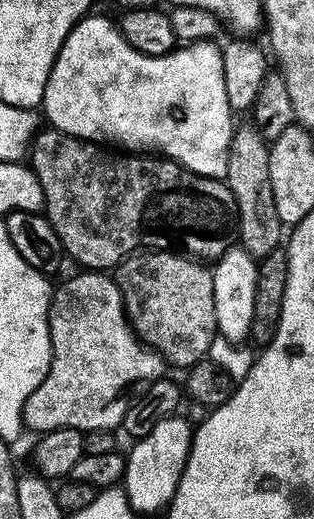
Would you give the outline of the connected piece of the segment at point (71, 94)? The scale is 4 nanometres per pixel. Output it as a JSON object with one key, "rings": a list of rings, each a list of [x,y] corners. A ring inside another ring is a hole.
{"rings":[[[83,17],[73,26],[56,56],[42,97],[41,109],[46,110],[50,121],[47,123],[74,138],[111,147],[123,146],[126,152],[157,152],[194,174],[225,179],[230,142],[236,131],[228,92],[224,92],[221,49],[214,47],[213,41],[203,40],[197,43],[198,50],[175,48],[169,54],[153,58],[129,46],[115,23],[113,26],[106,18],[90,17]],[[169,66],[174,69],[174,82],[178,85],[174,102],[182,111],[170,110],[170,74],[166,71]],[[190,66],[198,66],[198,135],[194,142],[186,126],[165,130],[165,126],[190,118],[186,111],[194,106],[194,74]]]}

